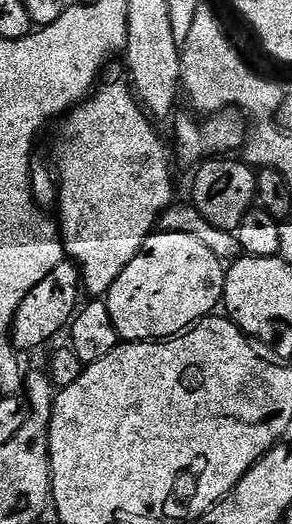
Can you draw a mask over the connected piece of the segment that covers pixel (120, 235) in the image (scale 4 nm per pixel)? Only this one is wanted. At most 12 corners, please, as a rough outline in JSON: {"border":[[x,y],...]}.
{"border":[[126,82],[58,120],[57,222],[106,296],[176,202]]}

